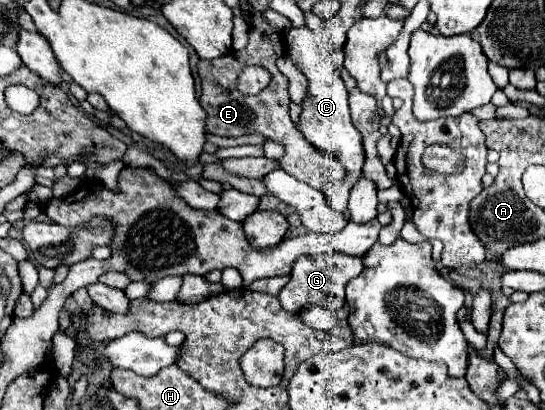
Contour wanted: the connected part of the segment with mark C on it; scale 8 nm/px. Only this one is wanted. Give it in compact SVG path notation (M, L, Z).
M303 27L303 29L289 29L287 33L287 45L289 45L289 55L293 59L293 63L297 65L297 69L307 77L309 85L307 85L307 93L303 97L303 113L297 121L297 129L303 133L303 137L317 149L323 151L327 155L333 155L335 159L339 159L339 163L343 163L345 171L347 171L347 179L339 181L339 185L329 185L327 189L323 189L323 195L327 199L327 203L343 213L347 209L347 199L349 199L349 191L353 189L353 185L363 177L363 139L359 135L359 131L353 127L351 117L349 117L349 103L347 103L347 89L343 85L341 73L337 67L333 65L325 65L319 57L317 57L317 45L315 45L315 35L311 33L311 29Z

